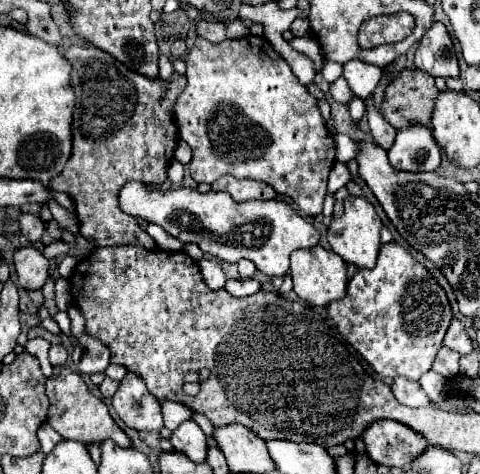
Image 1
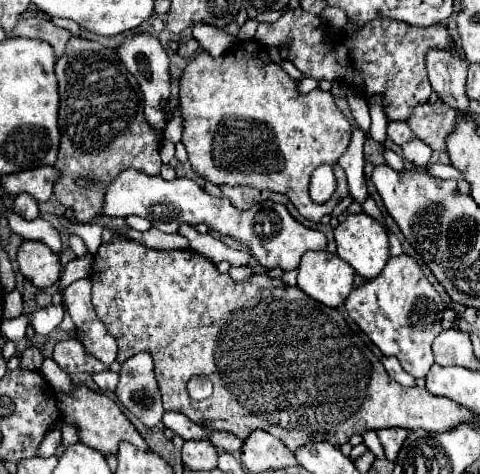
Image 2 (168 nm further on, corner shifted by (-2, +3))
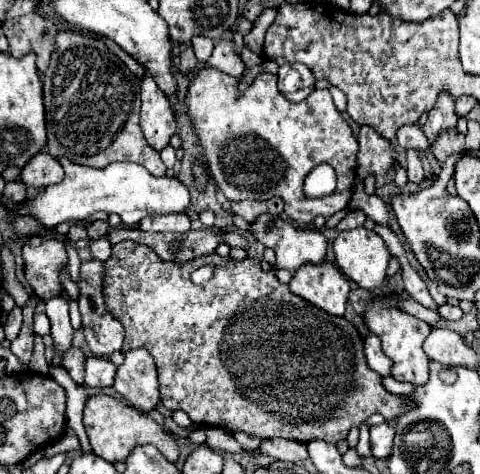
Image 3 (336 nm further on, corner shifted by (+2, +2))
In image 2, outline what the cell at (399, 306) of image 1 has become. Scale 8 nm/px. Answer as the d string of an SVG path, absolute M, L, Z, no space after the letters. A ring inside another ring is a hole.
M402 253L398 257L390 257L378 277L364 281L350 293L344 307L382 355L396 357L410 375L426 377L434 365L430 345L436 339L436 333L442 331L446 303L410 255Z

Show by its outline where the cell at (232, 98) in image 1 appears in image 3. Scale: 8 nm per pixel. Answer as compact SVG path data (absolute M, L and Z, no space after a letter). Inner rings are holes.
M202 68L190 88L188 88L188 114L194 122L198 144L204 150L210 174L216 186L226 194L228 200L270 200L274 196L282 198L284 212L294 222L310 224L316 216L330 218L338 210L344 210L352 198L352 188L356 184L356 154L358 140L352 136L348 122L336 110L332 102L332 94L328 90L314 90L304 102L290 102L278 90L276 74L260 74L248 86L244 94L238 96L236 86L238 78L228 76L216 68ZM318 164L330 164L336 172L336 188L330 196L320 200L312 200L304 194L304 178Z

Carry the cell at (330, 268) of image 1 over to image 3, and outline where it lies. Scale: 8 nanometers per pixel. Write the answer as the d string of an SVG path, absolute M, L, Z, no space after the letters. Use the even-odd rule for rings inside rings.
M328 262L302 266L290 280L292 294L312 302L332 316L344 316L350 284L342 272Z

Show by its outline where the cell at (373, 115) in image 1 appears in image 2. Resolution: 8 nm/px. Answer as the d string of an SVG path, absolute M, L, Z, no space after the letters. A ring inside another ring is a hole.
M388 121L386 135L388 135L388 139L394 141L396 145L404 145L406 141L414 139L414 133L410 131L410 127L408 127L406 121Z

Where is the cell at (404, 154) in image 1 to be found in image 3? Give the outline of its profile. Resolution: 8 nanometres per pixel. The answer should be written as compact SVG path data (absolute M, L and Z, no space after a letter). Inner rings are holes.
M408 150L408 156L406 156L406 170L408 170L408 178L410 178L410 182L414 182L414 184L422 184L422 182L426 180L426 176L424 176L424 168L422 168L422 162L420 162L416 150Z

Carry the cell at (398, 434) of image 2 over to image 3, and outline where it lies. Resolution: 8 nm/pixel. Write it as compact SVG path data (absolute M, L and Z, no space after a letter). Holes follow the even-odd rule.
M384 422L370 428L370 450L374 458L388 458L392 452L392 440L394 440L394 428Z

